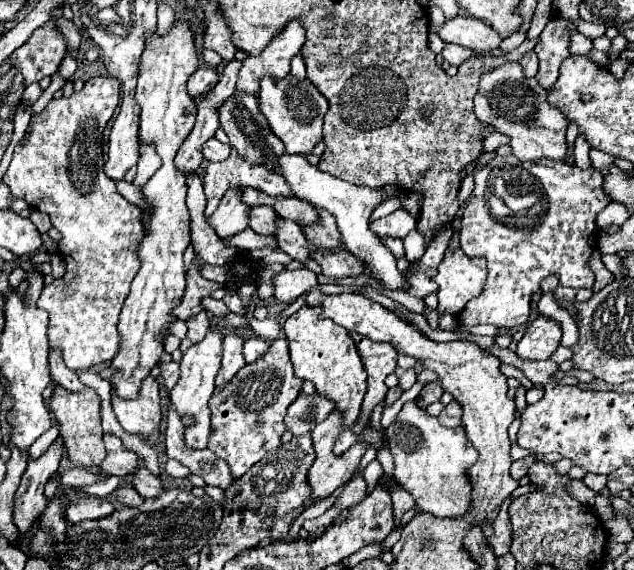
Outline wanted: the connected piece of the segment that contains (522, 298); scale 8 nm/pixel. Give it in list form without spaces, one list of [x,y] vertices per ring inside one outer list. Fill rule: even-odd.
[[[494,156],[486,166],[474,172],[474,190],[464,208],[460,228],[460,248],[466,256],[484,256],[488,260],[488,278],[480,296],[462,310],[462,324],[494,324],[498,328],[516,328],[528,322],[530,296],[540,288],[540,282],[556,274],[562,286],[592,288],[594,272],[588,266],[590,254],[596,250],[596,216],[610,204],[602,190],[602,174],[594,168],[580,170],[560,160],[540,158],[536,162],[518,162],[510,156]]]

